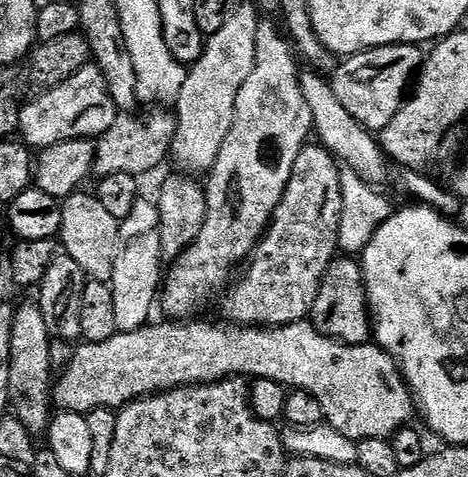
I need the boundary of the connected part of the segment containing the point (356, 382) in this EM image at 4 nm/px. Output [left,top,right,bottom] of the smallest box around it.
[53,319,415,442]

